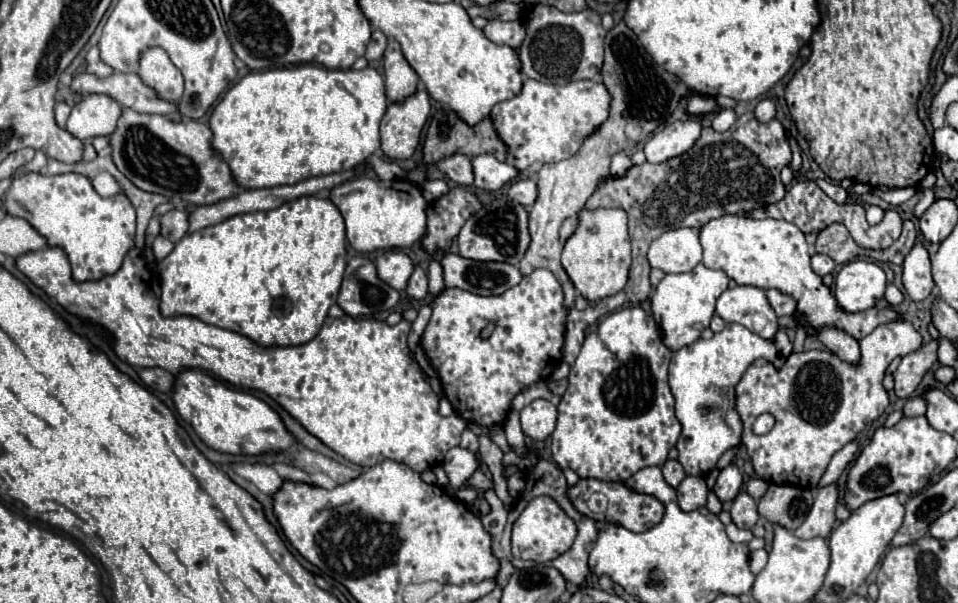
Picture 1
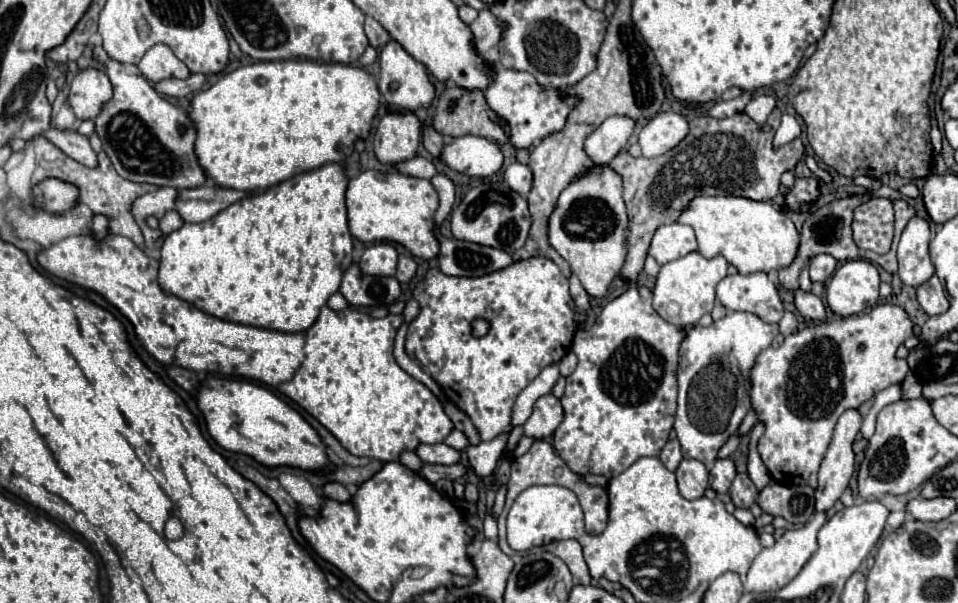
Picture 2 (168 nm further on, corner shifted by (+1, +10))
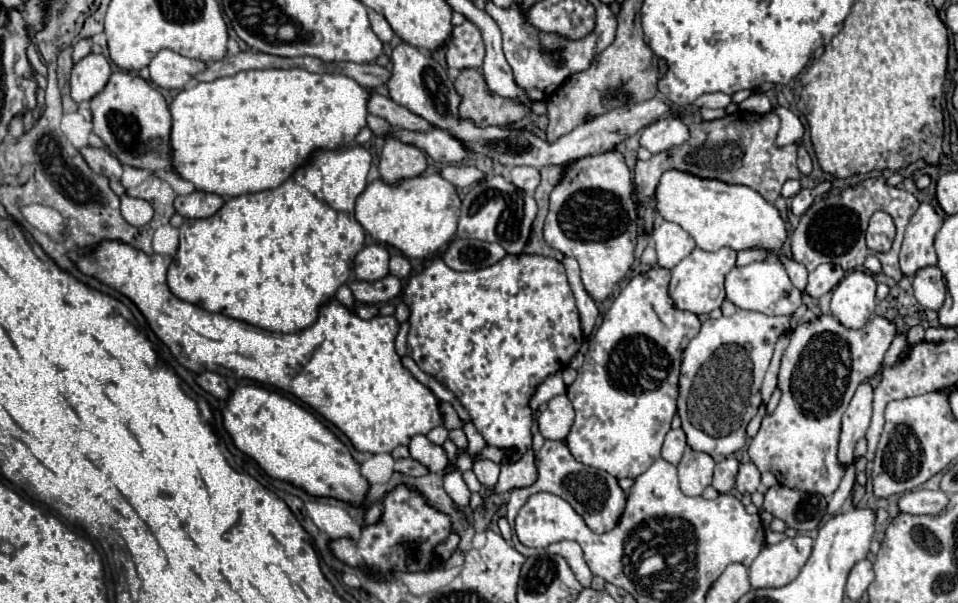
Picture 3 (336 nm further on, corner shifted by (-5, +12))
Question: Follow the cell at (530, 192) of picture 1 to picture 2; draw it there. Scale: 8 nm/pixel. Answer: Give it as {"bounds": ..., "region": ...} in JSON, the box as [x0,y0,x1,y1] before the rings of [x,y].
{"bounds":[504,164,532,194],"region":[[[510,164],[504,172],[504,180],[506,184],[516,190],[518,194],[528,194],[530,188],[532,188],[532,172],[528,166],[524,164]]]}

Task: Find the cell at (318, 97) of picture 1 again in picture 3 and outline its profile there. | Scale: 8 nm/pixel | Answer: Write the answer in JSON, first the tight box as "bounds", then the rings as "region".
{"bounds":[170,68,370,198],"region":[[[290,68],[290,70],[248,70],[248,72],[238,72],[234,76],[218,78],[214,82],[198,82],[192,88],[182,90],[174,102],[170,104],[172,112],[172,150],[174,150],[174,166],[178,170],[178,176],[184,180],[190,180],[198,190],[204,192],[214,192],[224,198],[234,198],[250,192],[262,192],[270,188],[278,188],[282,182],[286,182],[300,166],[310,162],[310,156],[316,150],[344,150],[348,148],[350,142],[354,142],[356,134],[366,126],[366,116],[368,116],[368,100],[370,92],[362,88],[356,80],[344,76],[344,74],[314,74],[302,68]]]}

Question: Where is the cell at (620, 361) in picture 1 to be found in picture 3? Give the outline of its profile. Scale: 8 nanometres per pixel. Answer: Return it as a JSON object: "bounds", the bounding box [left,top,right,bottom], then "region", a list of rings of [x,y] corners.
{"bounds":[566,266,700,478],"region":[[[654,266],[648,274],[638,274],[628,282],[604,314],[600,328],[590,338],[584,364],[580,366],[576,380],[566,390],[576,410],[574,424],[566,438],[570,454],[580,464],[604,470],[616,478],[636,478],[660,458],[664,436],[670,432],[670,422],[676,414],[682,352],[700,330],[698,316],[676,310],[674,304],[670,304],[668,280],[670,270]]]}

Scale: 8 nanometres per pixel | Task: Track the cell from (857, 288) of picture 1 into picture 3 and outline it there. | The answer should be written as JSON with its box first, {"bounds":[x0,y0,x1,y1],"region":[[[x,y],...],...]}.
{"bounds":[830,270,876,328],"region":[[[852,270],[832,290],[830,310],[846,328],[862,328],[876,308],[876,280],[870,272]]]}

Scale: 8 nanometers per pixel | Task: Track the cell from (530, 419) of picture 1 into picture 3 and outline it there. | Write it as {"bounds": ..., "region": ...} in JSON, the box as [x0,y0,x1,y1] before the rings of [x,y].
{"bounds":[538,394,574,440],"region":[[[566,394],[554,396],[538,416],[540,434],[548,440],[564,440],[574,422],[574,408]]]}

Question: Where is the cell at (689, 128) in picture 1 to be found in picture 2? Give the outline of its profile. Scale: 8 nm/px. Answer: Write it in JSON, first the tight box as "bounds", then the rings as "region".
{"bounds":[640,112,688,158],"region":[[[662,112],[654,116],[640,130],[640,148],[644,158],[656,158],[672,150],[688,134],[688,122],[676,112]]]}

